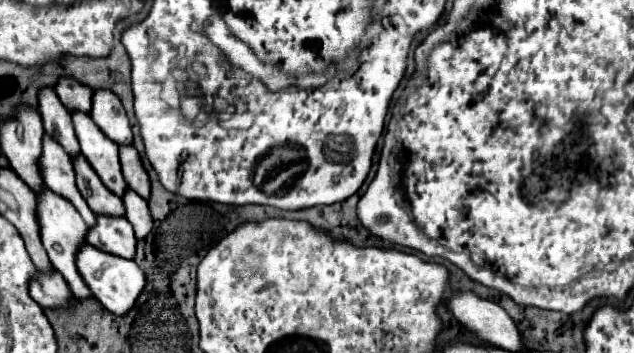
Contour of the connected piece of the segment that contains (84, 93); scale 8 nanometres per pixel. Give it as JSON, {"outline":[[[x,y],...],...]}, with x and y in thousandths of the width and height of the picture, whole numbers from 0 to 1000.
{"outline":[[[98,218],[88,235],[88,263],[98,280],[98,292],[104,297],[107,314],[132,314],[142,320],[142,275],[145,275],[145,252],[123,235],[114,218]]]}

